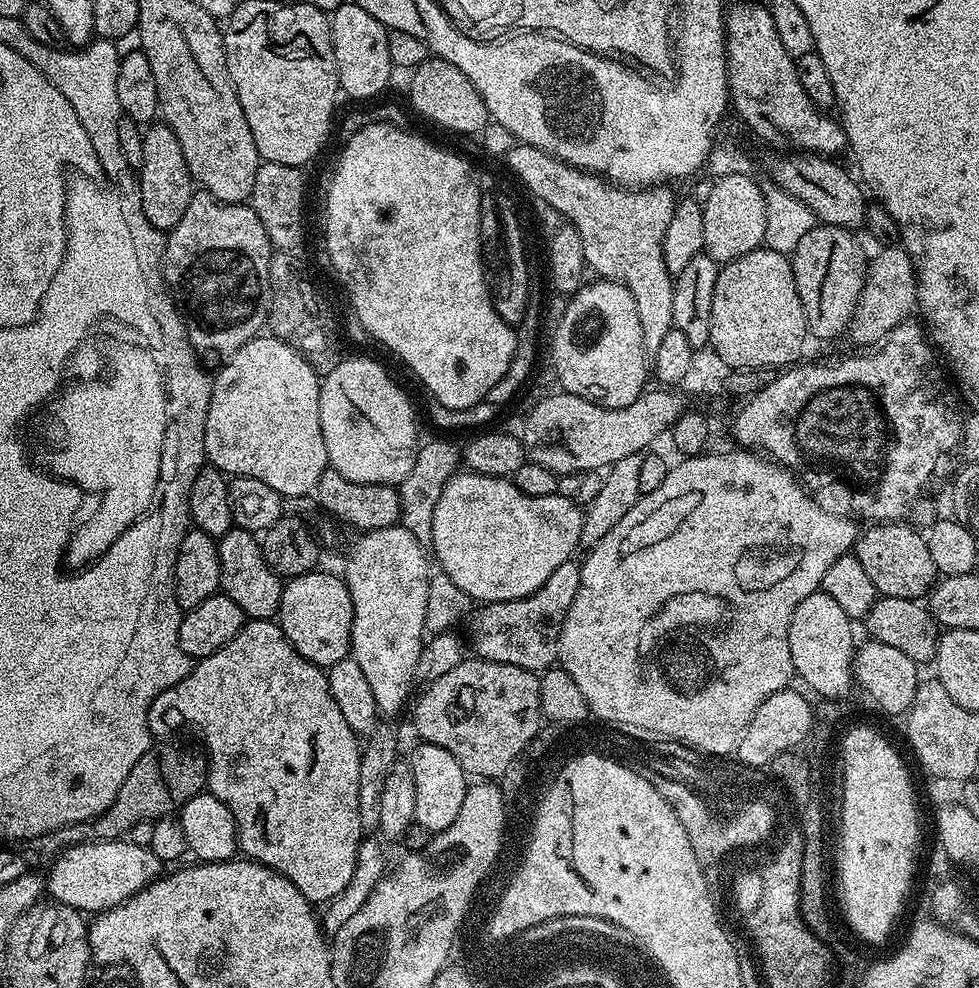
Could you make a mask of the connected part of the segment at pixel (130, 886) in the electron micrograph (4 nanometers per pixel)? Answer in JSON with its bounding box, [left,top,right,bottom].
[46,838,162,914]

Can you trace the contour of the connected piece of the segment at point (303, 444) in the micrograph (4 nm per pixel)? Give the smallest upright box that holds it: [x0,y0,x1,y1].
[204,334,328,498]

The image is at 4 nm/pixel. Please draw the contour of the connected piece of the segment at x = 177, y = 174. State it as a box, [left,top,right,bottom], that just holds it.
[138,123,194,234]

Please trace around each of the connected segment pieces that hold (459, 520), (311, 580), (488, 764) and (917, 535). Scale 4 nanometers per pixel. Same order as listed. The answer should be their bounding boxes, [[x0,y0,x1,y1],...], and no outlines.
[[430,470,584,604],[278,570,351,669],[412,658,542,777],[854,522,938,598]]

